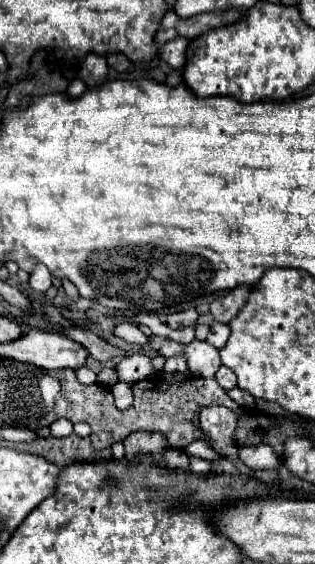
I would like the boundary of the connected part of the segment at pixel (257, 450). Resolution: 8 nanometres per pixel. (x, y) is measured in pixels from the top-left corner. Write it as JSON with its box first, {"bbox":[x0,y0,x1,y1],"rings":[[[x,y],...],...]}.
{"bbox":[239,444,279,470],"rings":[[[267,444],[243,446],[243,448],[239,448],[239,458],[243,464],[247,464],[253,470],[275,470],[275,468],[279,468],[279,458],[273,452],[273,448]]]}

